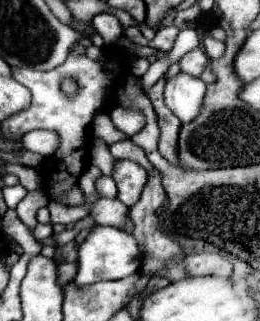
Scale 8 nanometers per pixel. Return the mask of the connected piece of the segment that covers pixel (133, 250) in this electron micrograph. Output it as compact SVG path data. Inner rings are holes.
M96 226L78 248L80 268L74 278L74 284L86 286L86 284L96 284L104 280L122 280L132 274L138 274L142 268L142 262L144 262L142 250L132 234L112 226Z

